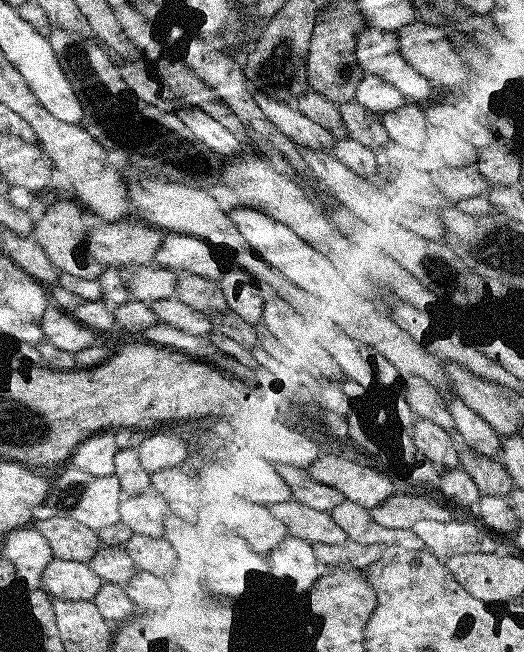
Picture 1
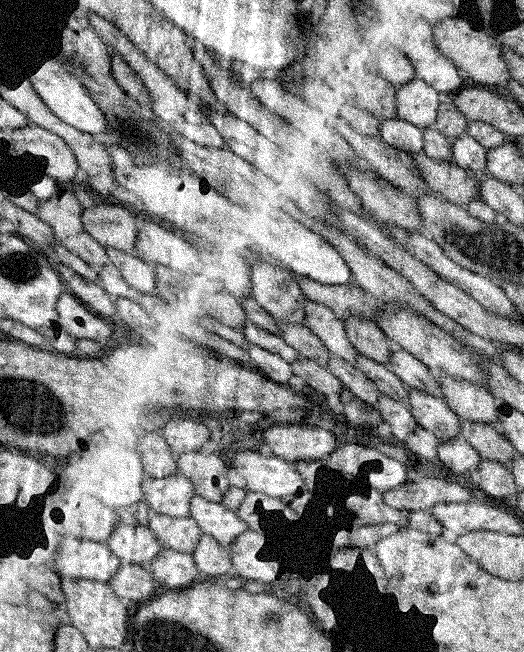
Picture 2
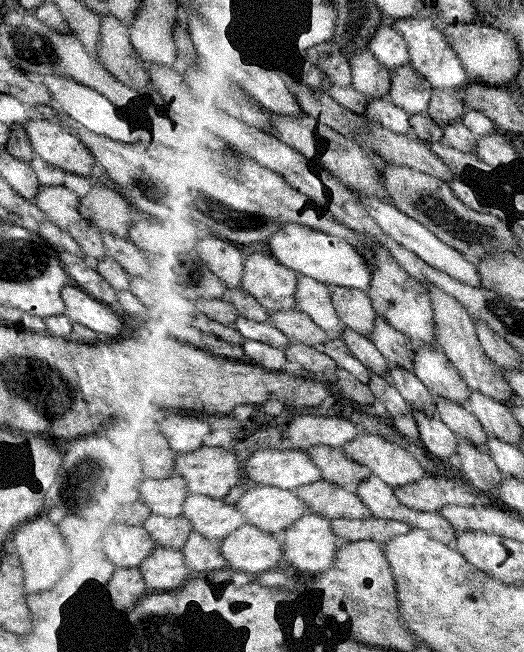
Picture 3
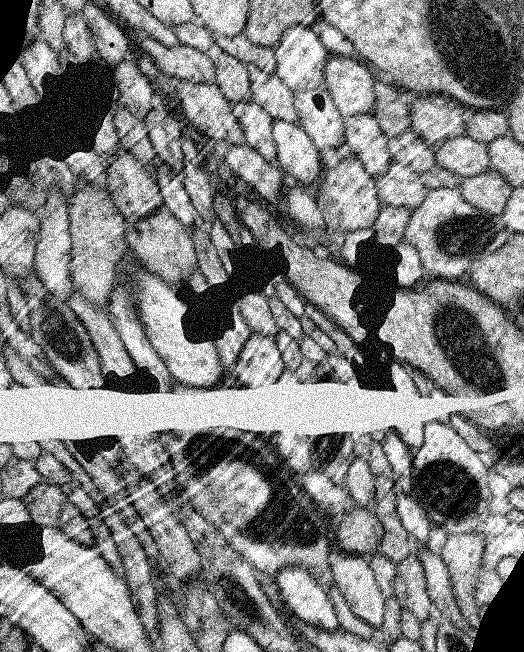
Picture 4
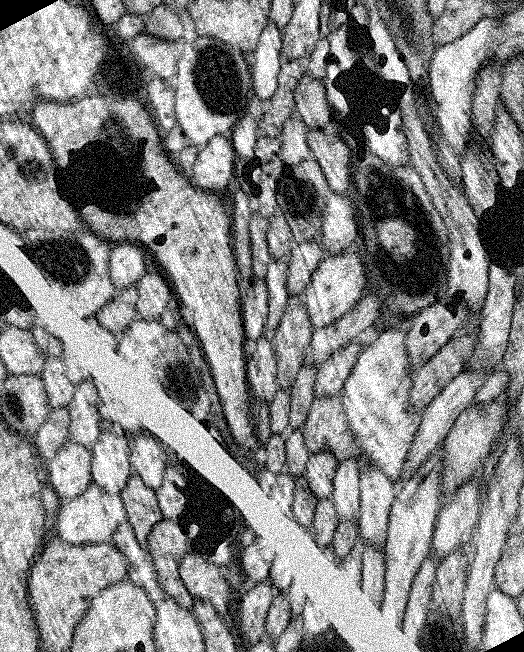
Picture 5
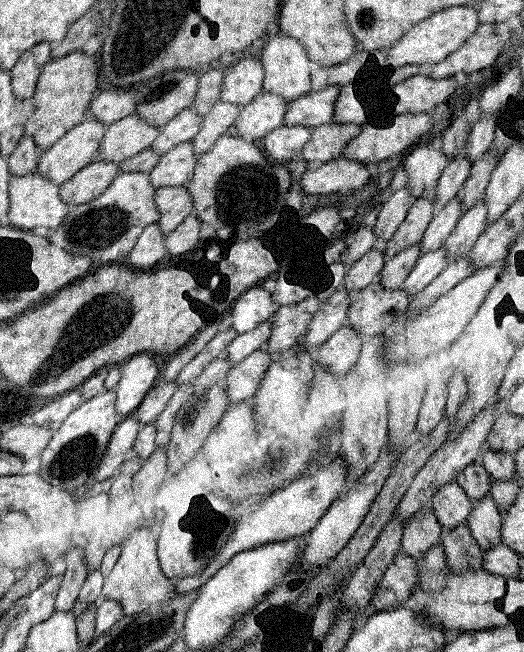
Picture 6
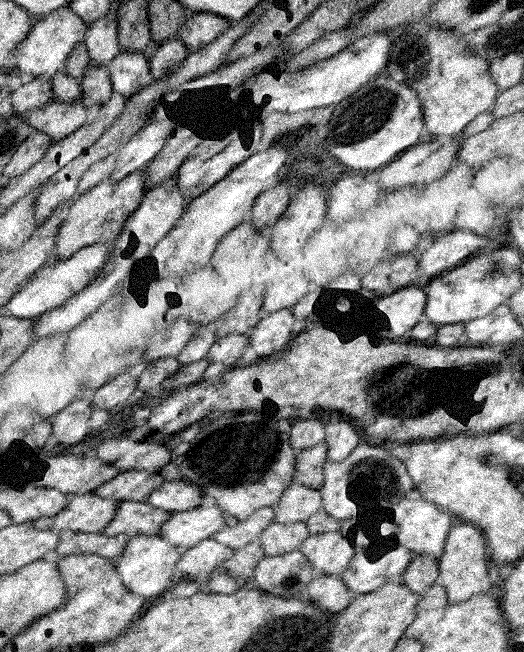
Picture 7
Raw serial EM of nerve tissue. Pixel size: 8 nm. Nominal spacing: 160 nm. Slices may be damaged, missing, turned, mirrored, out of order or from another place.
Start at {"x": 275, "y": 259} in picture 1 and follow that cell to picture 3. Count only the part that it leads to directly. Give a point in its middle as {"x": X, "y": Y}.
{"x": 331, "y": 261}

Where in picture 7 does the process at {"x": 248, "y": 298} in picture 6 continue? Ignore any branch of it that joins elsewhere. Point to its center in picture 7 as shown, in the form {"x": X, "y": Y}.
{"x": 268, "y": 337}

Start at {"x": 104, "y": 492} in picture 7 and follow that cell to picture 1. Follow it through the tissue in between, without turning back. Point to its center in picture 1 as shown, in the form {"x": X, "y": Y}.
{"x": 307, "y": 490}

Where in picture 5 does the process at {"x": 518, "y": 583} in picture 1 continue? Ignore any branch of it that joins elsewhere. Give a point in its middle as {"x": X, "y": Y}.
{"x": 177, "y": 634}

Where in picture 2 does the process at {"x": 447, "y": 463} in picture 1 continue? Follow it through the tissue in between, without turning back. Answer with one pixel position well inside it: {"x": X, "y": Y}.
{"x": 434, "y": 414}

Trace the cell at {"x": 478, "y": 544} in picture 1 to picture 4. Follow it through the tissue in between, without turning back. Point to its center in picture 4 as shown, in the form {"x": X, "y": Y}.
{"x": 128, "y": 7}

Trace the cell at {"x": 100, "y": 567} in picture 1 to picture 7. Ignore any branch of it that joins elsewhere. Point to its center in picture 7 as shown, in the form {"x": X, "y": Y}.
{"x": 329, "y": 553}

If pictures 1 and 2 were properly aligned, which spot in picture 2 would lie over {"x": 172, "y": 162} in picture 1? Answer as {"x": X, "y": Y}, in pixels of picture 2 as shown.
{"x": 165, "y": 169}

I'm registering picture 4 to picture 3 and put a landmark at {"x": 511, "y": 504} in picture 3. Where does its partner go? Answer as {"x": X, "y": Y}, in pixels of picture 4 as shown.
{"x": 121, "y": 23}

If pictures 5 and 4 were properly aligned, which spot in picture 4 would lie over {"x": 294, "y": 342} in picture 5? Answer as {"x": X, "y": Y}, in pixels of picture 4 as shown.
{"x": 254, "y": 323}

